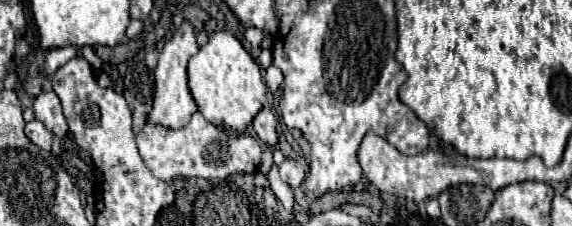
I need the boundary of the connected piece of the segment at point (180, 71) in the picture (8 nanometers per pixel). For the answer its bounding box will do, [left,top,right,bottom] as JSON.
[147,21,199,129]

